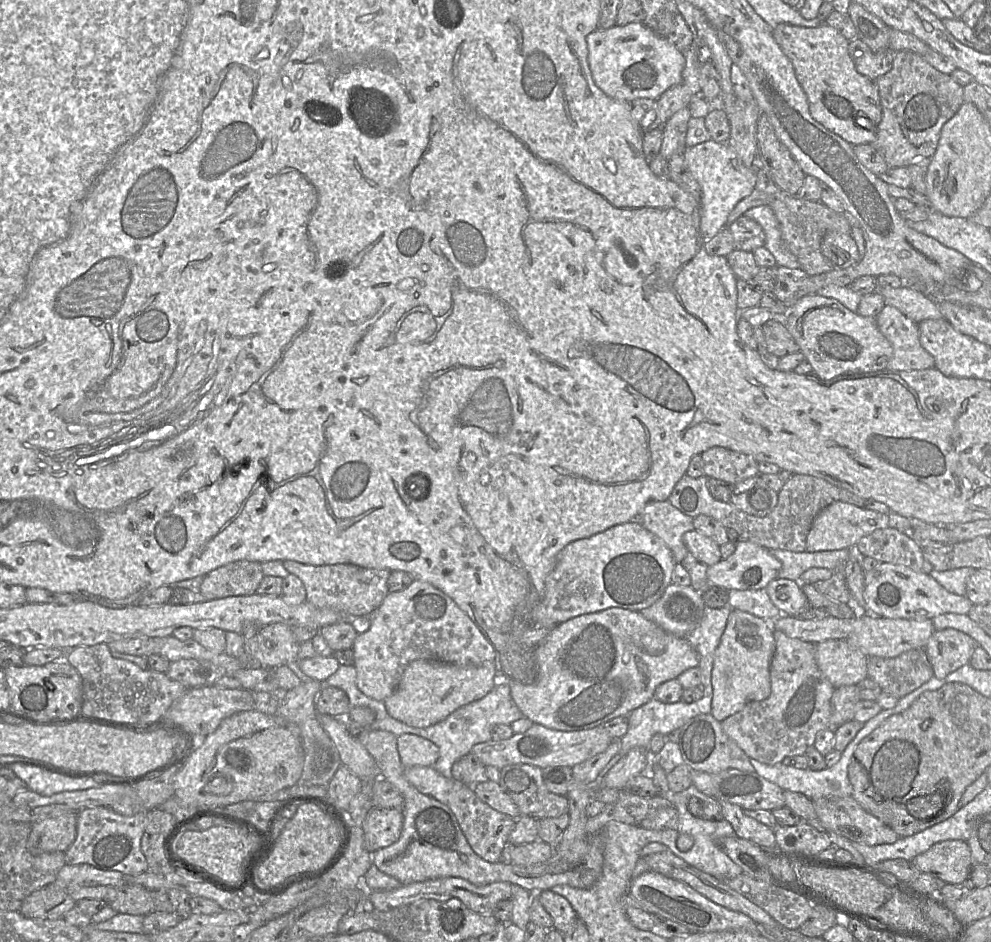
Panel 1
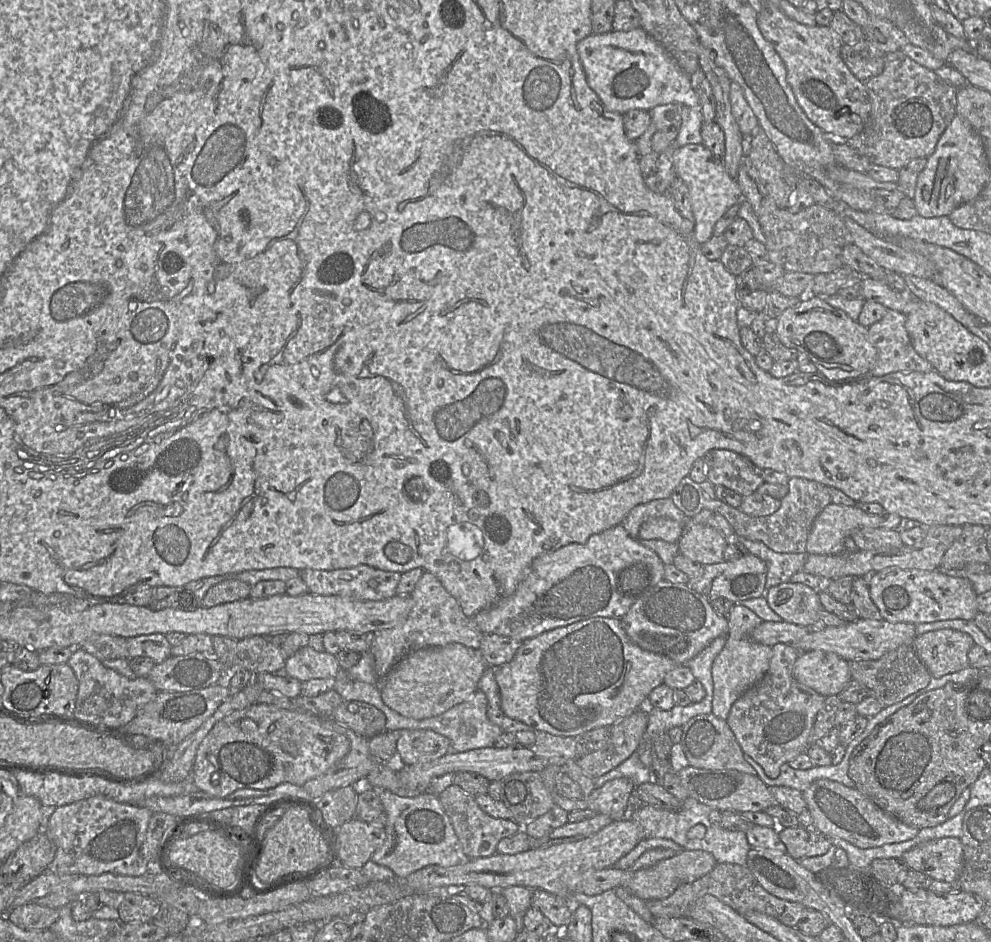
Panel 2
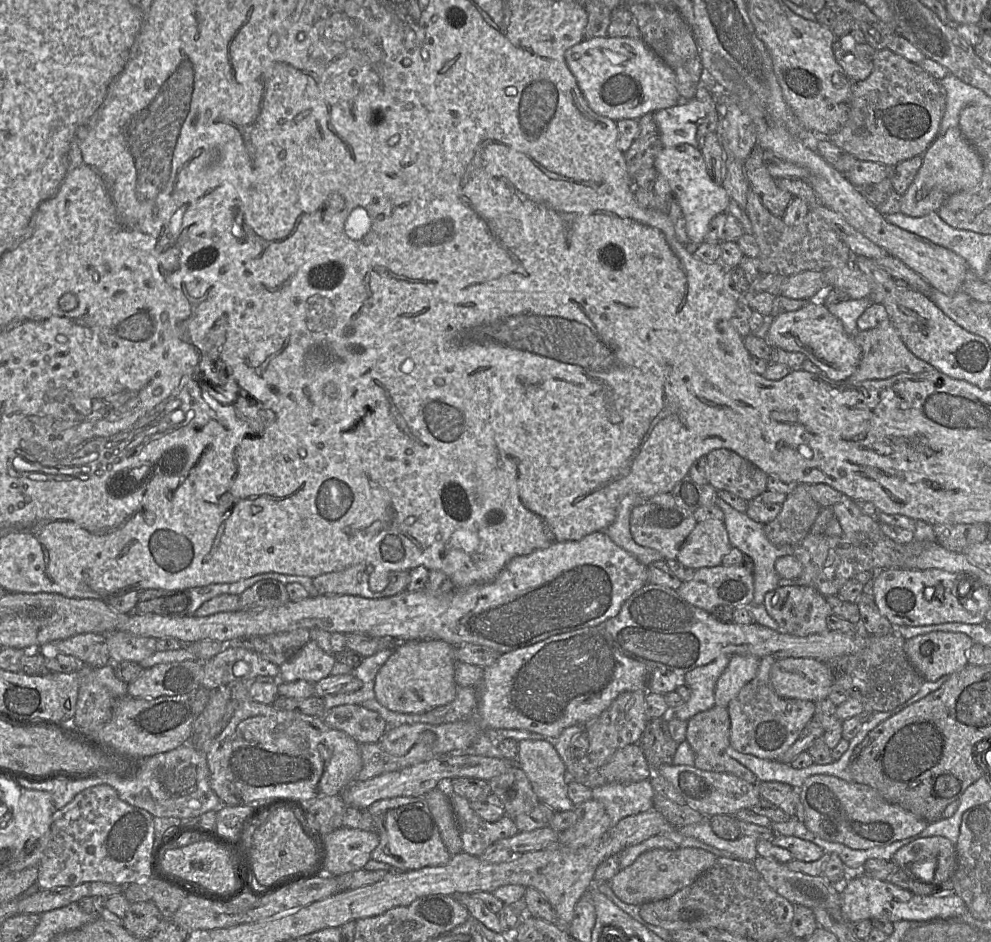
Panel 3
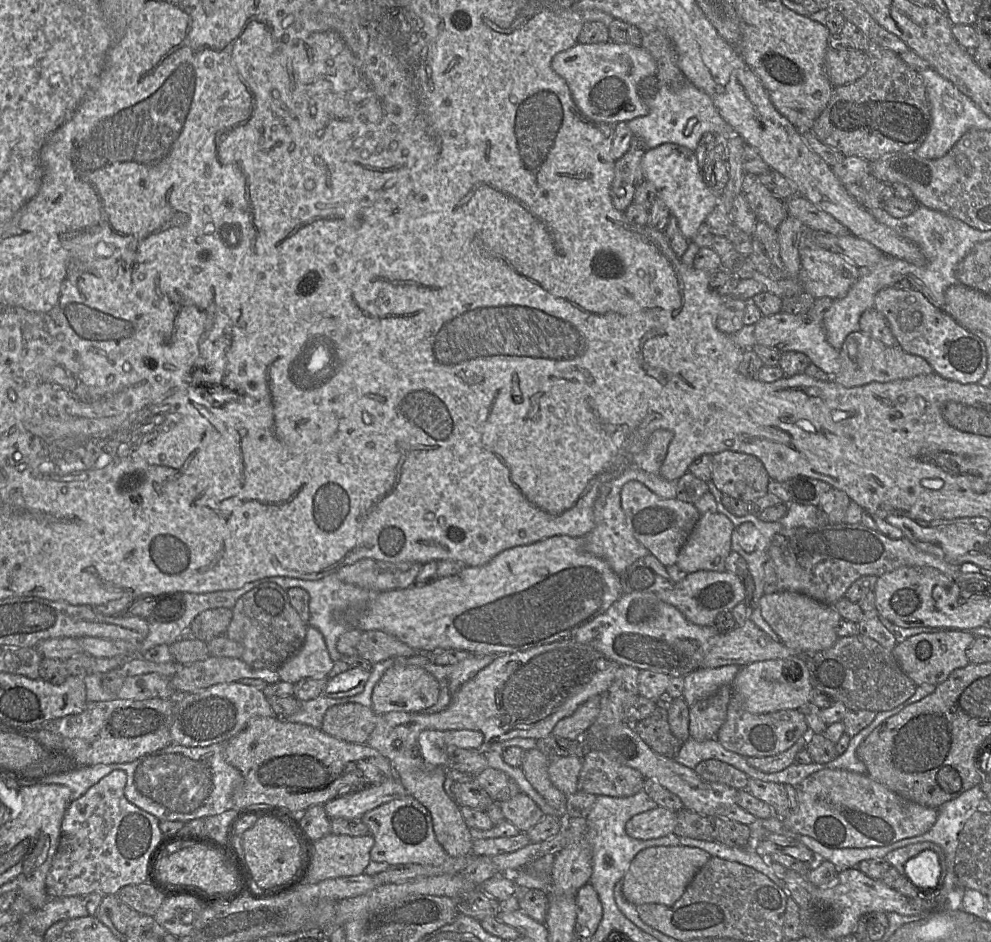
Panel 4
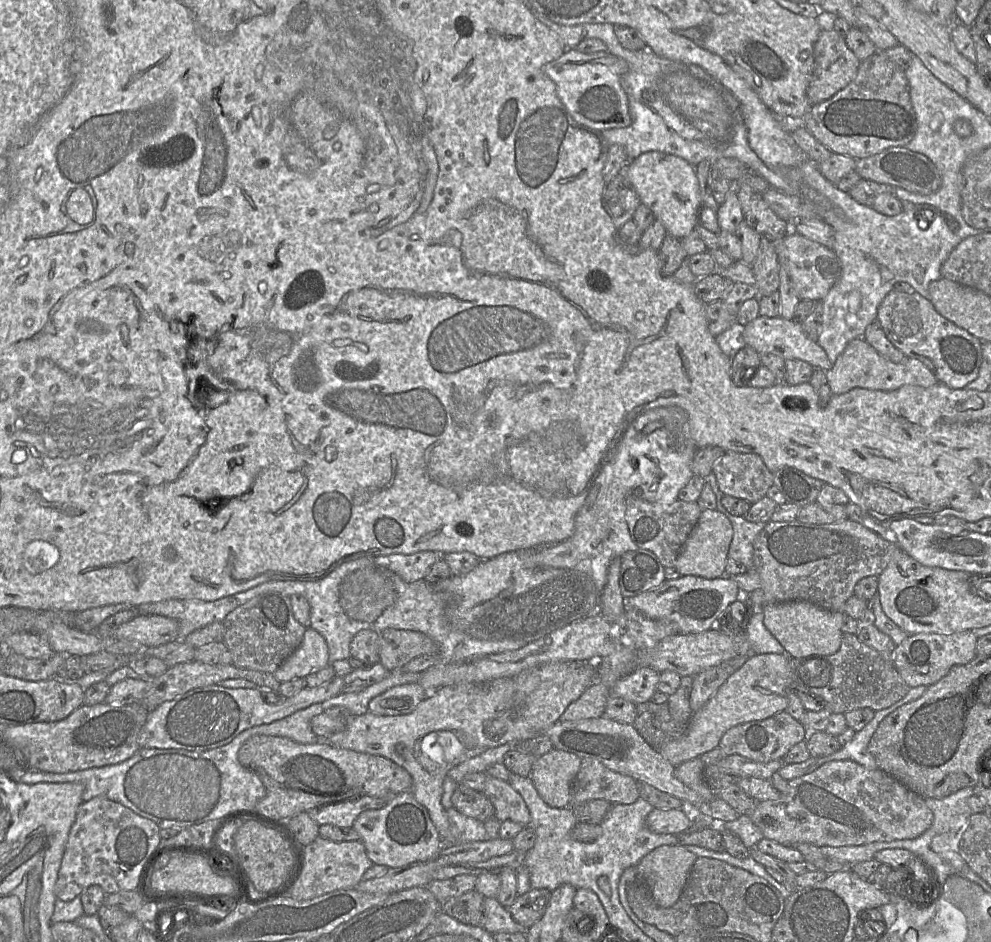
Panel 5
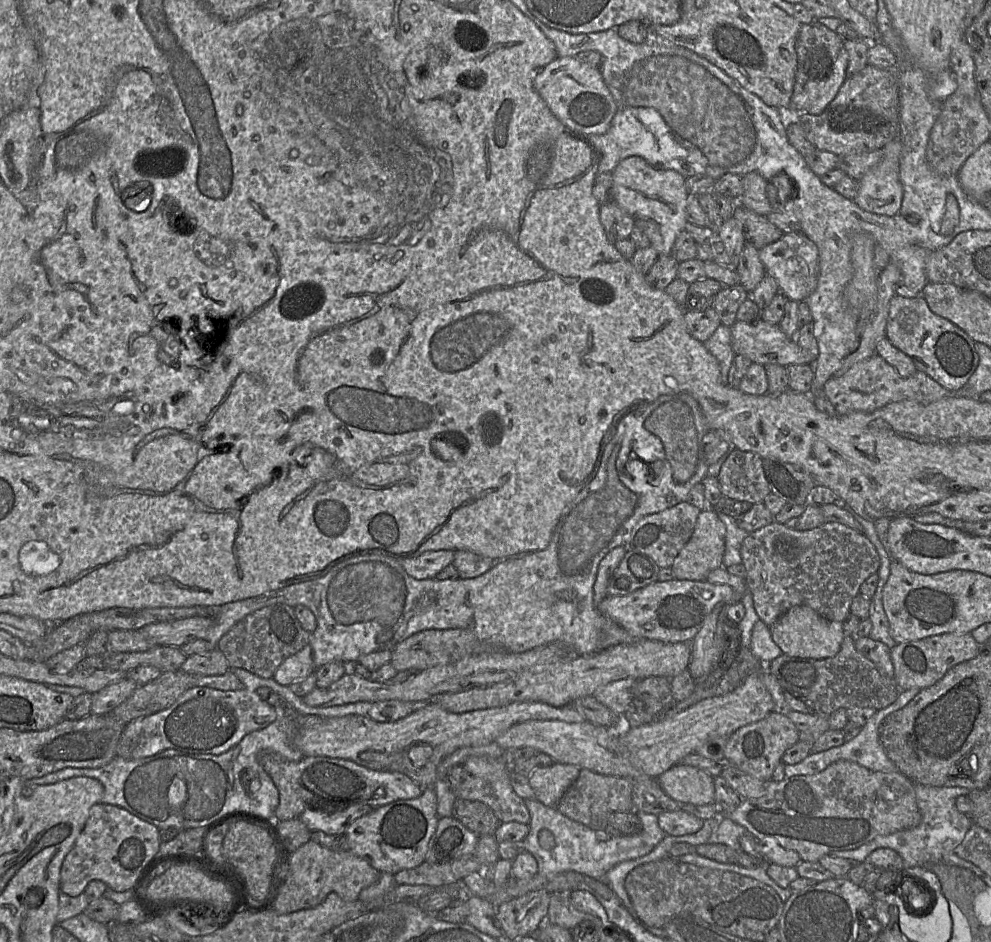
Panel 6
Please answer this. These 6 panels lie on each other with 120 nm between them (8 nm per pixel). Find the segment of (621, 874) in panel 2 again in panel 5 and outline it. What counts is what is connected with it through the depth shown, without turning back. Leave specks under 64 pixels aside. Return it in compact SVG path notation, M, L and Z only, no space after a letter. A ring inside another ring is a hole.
M662 845L645 855L636 865L638 879L649 889L653 901L669 908L679 899L697 856L682 845Z

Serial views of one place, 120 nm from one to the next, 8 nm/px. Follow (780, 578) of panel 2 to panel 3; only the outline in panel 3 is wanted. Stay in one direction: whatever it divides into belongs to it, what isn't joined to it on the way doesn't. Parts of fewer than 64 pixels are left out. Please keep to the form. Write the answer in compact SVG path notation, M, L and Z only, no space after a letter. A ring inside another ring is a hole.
M724 500L717 503L717 506L723 511L724 523L727 529L729 541L732 547L739 549L744 555L749 556L753 561L753 580L754 595L752 605L763 603L767 592L777 588L780 580L775 570L775 562L779 557L793 555L792 545L775 545L771 543L765 535L763 523L752 520L746 512L739 512L727 504Z

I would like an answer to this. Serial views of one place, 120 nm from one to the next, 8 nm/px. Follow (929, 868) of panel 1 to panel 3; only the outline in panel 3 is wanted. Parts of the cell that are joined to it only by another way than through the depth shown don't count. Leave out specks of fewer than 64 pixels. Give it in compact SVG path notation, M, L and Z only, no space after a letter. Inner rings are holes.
M942 836L917 839L901 847L894 855L896 865L912 875L915 862L926 858L935 858L936 871L932 883L951 881L957 868L956 845Z

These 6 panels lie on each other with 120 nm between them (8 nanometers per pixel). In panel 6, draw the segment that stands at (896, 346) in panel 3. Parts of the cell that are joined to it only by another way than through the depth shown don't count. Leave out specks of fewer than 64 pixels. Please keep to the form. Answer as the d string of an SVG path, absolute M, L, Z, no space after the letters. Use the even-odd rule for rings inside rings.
M878 354L855 364L840 377L832 376L825 383L824 392L839 415L858 411L871 413L889 403L903 400L929 404L953 394L923 371L918 370L907 378L900 376L897 370Z

